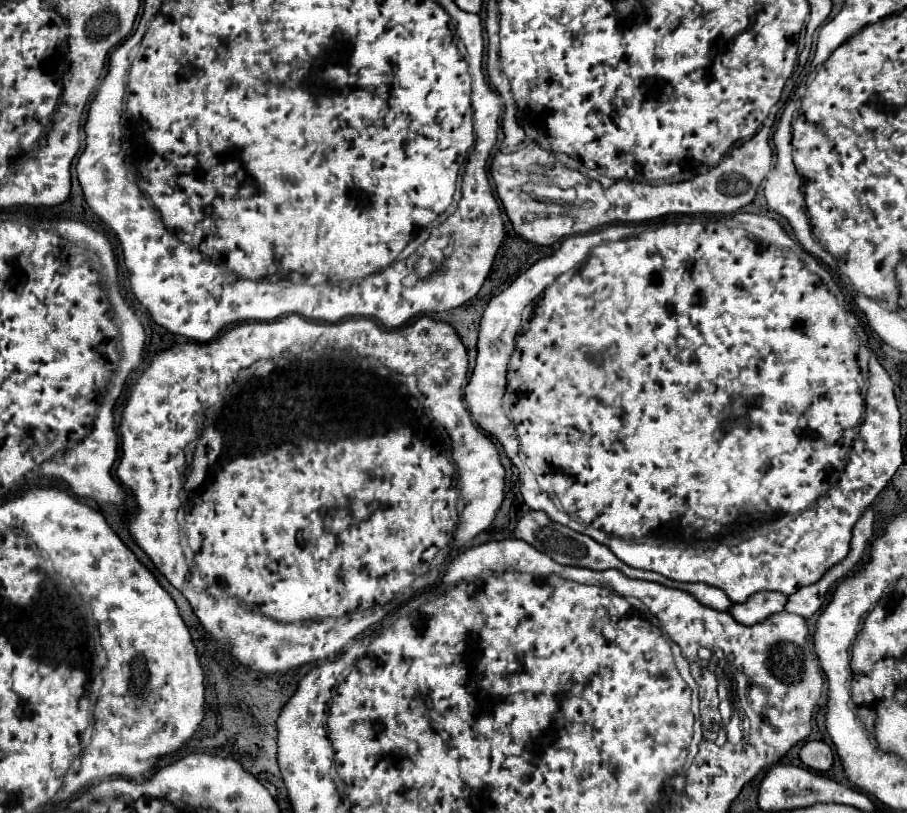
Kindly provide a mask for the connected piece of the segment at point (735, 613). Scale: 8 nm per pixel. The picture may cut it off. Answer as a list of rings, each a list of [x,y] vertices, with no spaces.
[[[762,591],[750,597],[746,603],[734,603],[734,607],[730,607],[730,615],[742,625],[754,625],[774,613],[784,611],[784,605],[786,595],[774,591]]]

